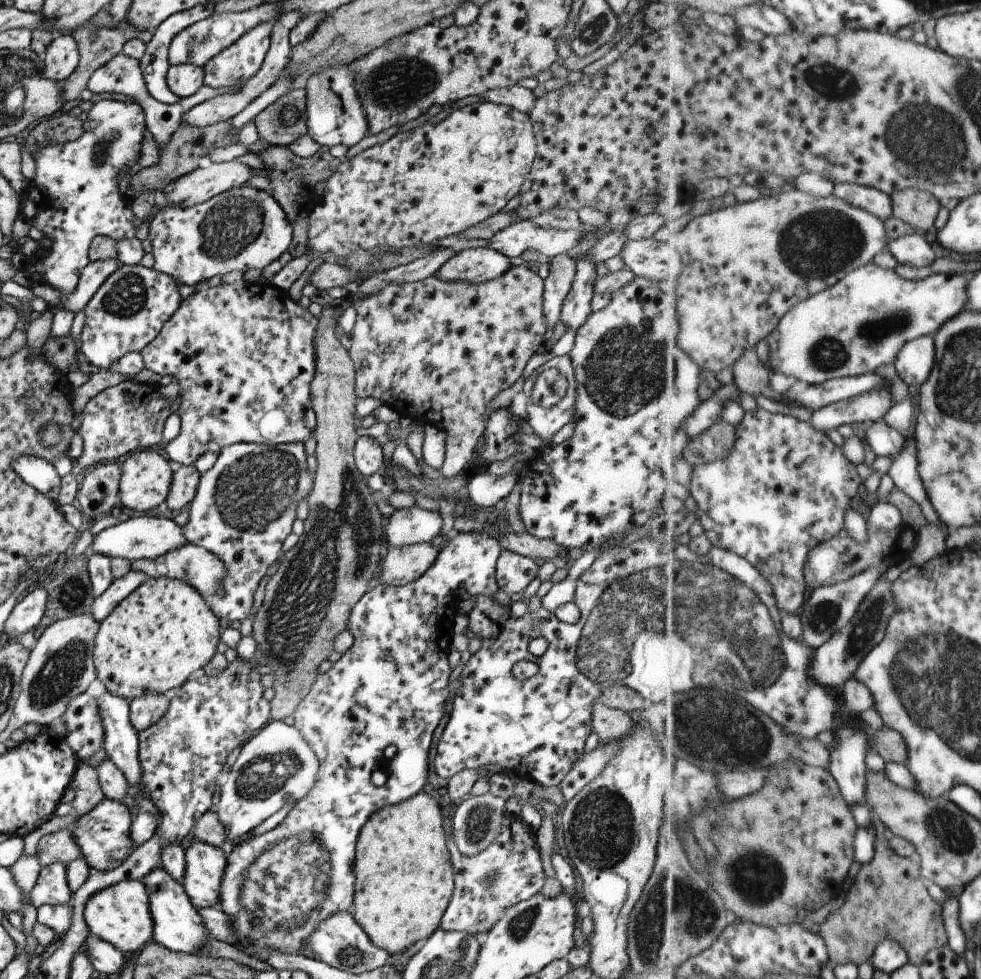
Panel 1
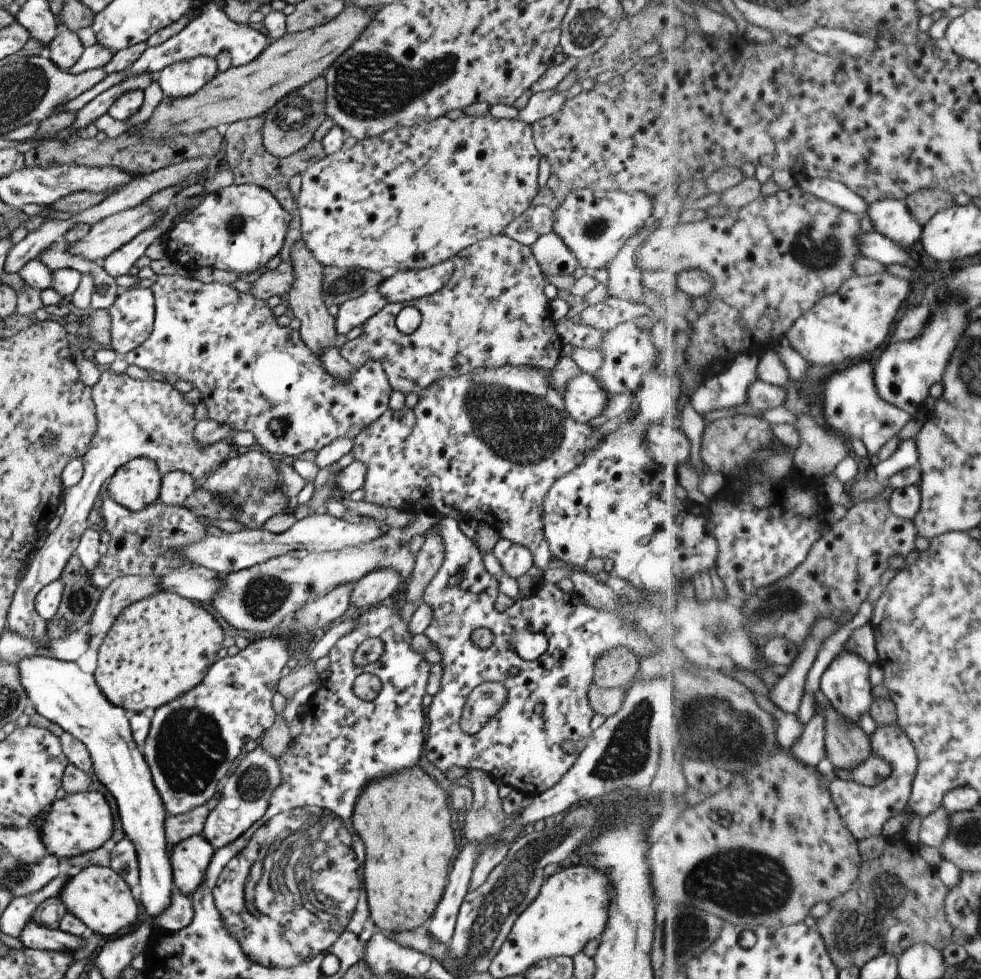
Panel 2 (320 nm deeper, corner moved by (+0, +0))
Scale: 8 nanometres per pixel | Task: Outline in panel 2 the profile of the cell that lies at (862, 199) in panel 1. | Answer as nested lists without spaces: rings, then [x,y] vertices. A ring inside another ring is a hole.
[[[885,198],[868,205],[867,214],[875,224],[876,231],[885,234],[899,246],[911,251],[922,239],[924,227],[913,217],[905,201]]]

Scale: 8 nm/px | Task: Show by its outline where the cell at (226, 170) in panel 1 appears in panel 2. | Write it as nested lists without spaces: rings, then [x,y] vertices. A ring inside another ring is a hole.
[[[141,204],[111,214],[91,225],[89,232],[81,240],[77,240],[75,244],[68,244],[67,252],[72,255],[71,258],[79,256],[89,262],[100,262],[122,244],[129,242],[138,232],[149,228],[161,213],[162,210],[149,212]]]

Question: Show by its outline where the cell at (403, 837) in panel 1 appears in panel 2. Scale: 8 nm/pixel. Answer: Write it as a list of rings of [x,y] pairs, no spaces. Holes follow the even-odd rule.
[[[417,764],[367,783],[356,798],[351,822],[364,846],[362,888],[366,892],[370,918],[382,933],[398,933],[417,928],[427,922],[441,898],[452,866],[454,846],[449,811],[445,807],[447,799],[446,792]]]

